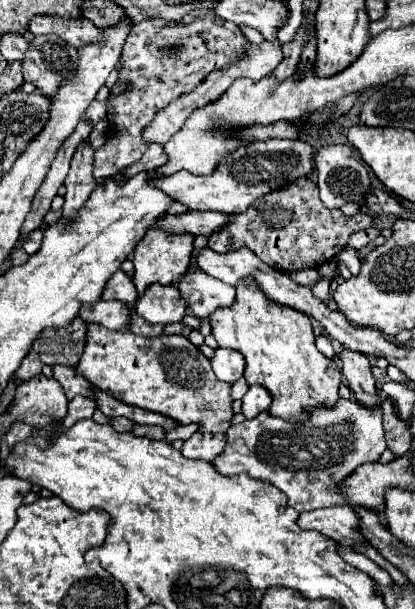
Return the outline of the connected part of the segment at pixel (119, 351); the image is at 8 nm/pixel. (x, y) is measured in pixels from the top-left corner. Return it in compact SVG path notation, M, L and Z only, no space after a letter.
M87 324L85 352L75 372L129 406L169 416L179 424L197 422L203 432L225 432L233 416L231 386L213 374L209 360L185 336L145 338L127 330L113 332L101 324Z

